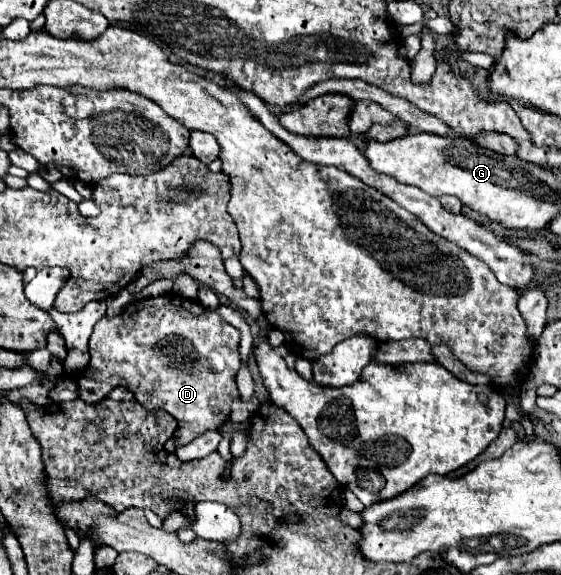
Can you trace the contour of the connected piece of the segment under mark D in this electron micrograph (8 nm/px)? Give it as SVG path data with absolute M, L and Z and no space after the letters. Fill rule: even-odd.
M174 292L158 298L134 300L116 318L102 318L90 336L90 364L78 378L78 394L86 404L98 404L116 386L126 386L148 410L166 410L178 420L176 446L184 446L206 430L220 430L230 420L230 406L238 400L236 372L240 370L236 330L196 300L182 300ZM220 352L222 368L210 366L210 354Z

